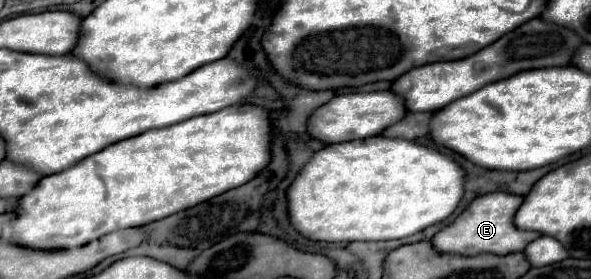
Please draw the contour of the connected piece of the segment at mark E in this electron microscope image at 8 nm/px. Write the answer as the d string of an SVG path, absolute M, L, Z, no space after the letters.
M487 193L473 199L463 213L439 233L433 235L431 245L437 253L457 253L457 255L479 255L479 253L517 253L523 251L533 239L539 237L535 231L521 231L513 225L513 215L523 203L523 197L511 193Z

